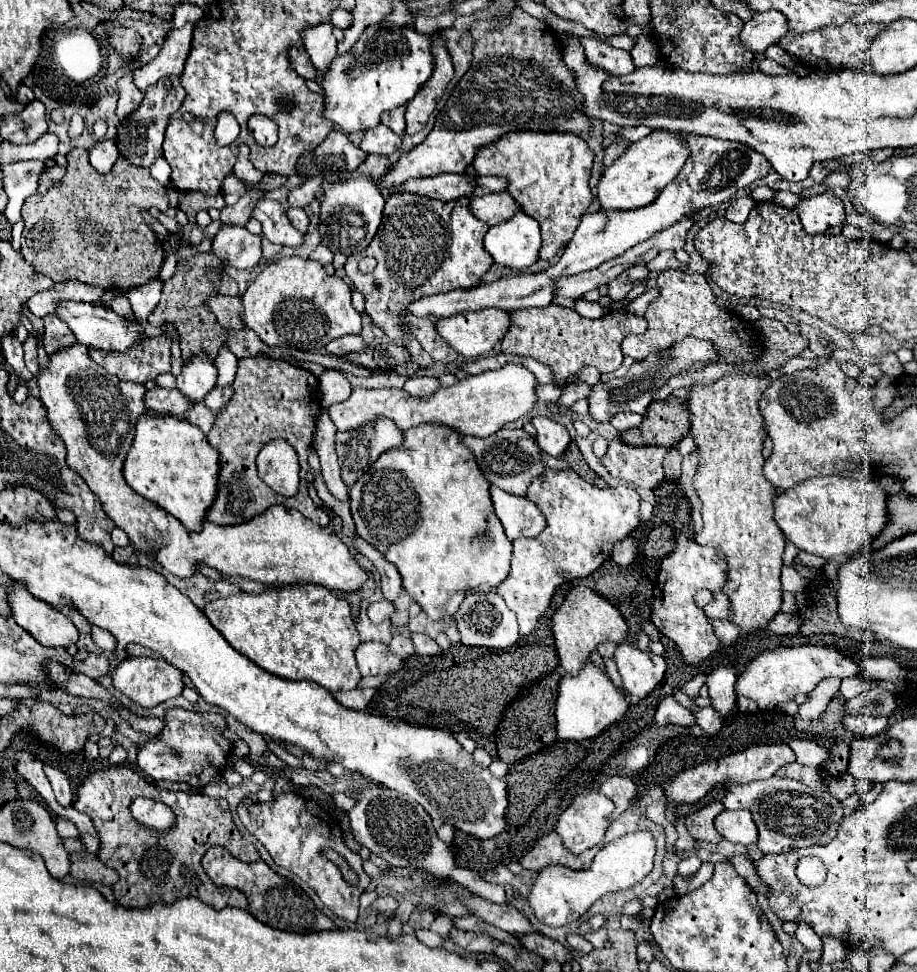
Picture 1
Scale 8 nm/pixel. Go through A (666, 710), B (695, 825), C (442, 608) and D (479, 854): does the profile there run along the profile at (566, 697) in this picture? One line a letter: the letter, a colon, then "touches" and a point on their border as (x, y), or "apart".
A: apart
B: apart
C: apart
D: touches (598, 733)

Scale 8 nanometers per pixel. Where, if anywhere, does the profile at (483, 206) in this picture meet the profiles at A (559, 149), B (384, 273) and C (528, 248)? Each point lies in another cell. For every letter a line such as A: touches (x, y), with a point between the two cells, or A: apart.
A: touches (514, 199)
B: touches (474, 215)
C: touches (506, 219)

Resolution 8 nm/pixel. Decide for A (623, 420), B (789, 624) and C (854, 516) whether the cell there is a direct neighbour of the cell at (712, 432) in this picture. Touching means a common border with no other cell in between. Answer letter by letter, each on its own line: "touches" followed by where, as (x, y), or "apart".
A: apart
B: touches (773, 619)
C: touches (775, 520)

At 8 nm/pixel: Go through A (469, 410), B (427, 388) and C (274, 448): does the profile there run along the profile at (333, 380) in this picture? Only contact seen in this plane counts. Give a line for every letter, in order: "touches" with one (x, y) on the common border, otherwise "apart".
A: touches (340, 401)
B: apart
C: apart

